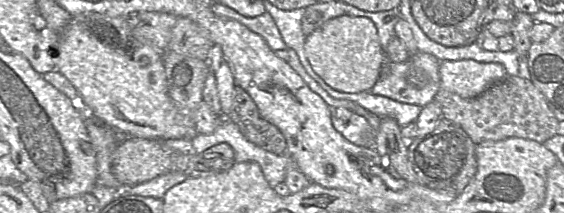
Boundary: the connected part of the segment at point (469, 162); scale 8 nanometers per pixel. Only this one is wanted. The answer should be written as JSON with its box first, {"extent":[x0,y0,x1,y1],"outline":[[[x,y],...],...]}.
{"extent":[408,118,477,195],"outline":[[[441,118],[435,129],[415,138],[408,146],[408,158],[419,183],[431,189],[459,195],[464,192],[477,172],[476,144],[462,127]]]}

